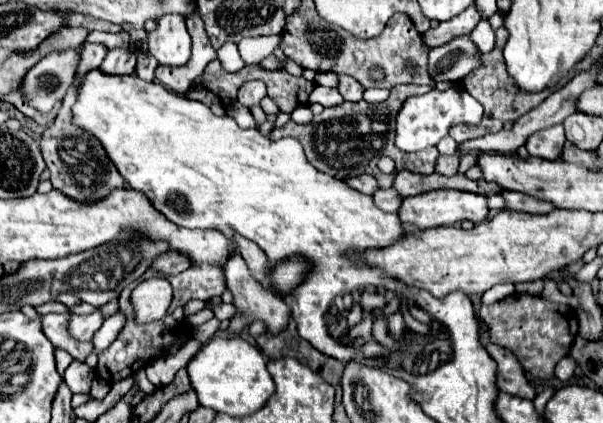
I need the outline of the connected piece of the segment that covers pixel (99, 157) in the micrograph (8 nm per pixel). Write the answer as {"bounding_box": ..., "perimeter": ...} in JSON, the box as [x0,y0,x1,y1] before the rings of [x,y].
{"bounding_box":[41,44,123,202],"perimeter":[[[85,44],[83,46],[83,54],[81,54],[81,62],[77,68],[77,76],[75,82],[71,84],[71,88],[67,90],[65,98],[63,98],[63,106],[59,108],[59,114],[55,118],[55,122],[43,132],[43,140],[41,140],[41,154],[43,160],[51,172],[51,184],[55,190],[63,192],[67,198],[75,200],[75,202],[99,202],[105,196],[109,196],[115,188],[123,188],[123,176],[117,172],[115,164],[109,160],[103,144],[91,136],[89,132],[77,128],[71,122],[71,106],[77,100],[77,88],[81,84],[81,78],[89,72],[101,66],[103,58],[107,54],[107,48],[103,44]]]}

